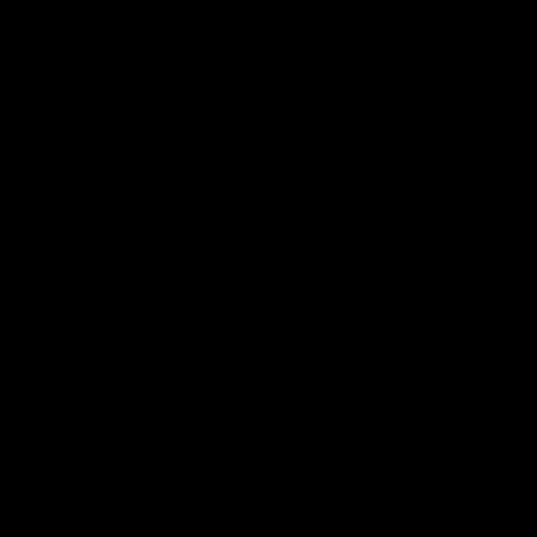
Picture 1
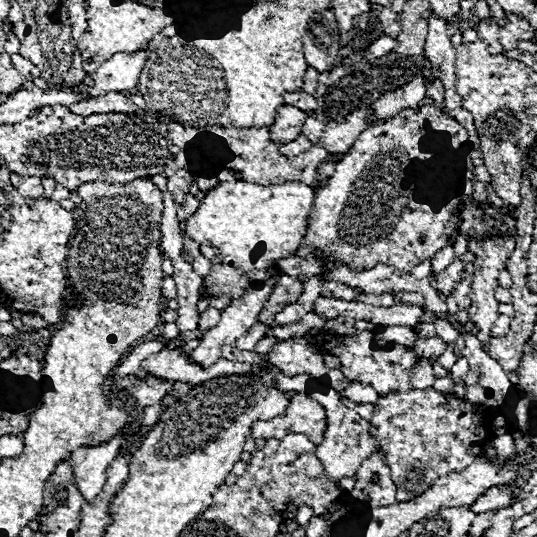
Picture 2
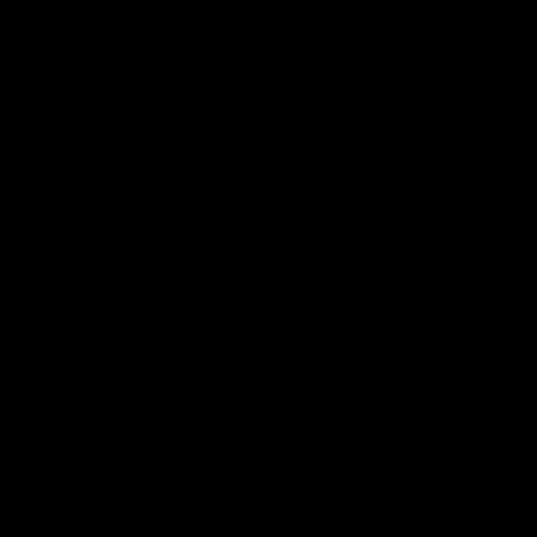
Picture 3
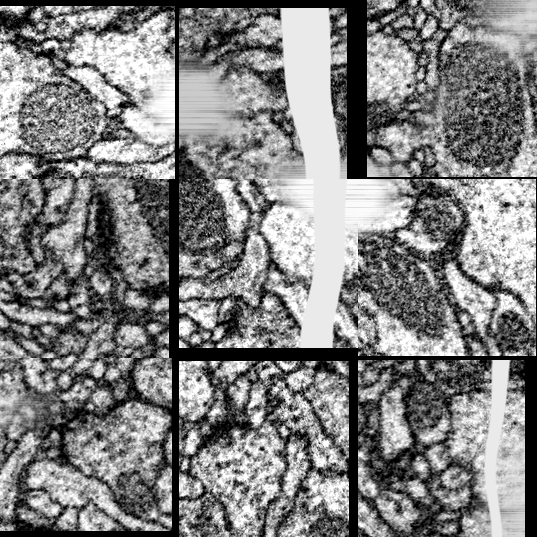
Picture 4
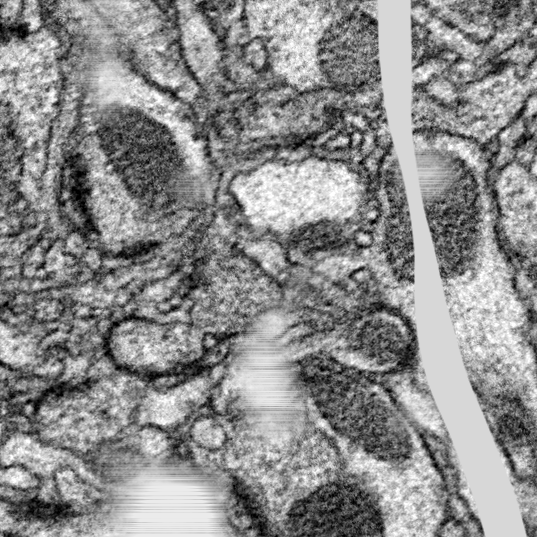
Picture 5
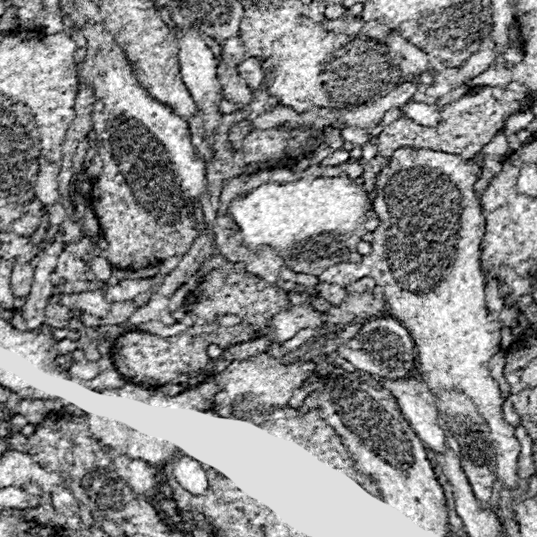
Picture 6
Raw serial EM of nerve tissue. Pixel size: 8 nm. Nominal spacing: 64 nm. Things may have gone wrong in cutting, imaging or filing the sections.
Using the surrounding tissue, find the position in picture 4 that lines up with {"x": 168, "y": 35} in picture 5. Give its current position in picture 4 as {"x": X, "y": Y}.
{"x": 369, "y": 443}

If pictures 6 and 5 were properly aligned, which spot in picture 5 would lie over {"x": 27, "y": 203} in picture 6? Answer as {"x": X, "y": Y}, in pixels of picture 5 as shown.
{"x": 12, "y": 203}

